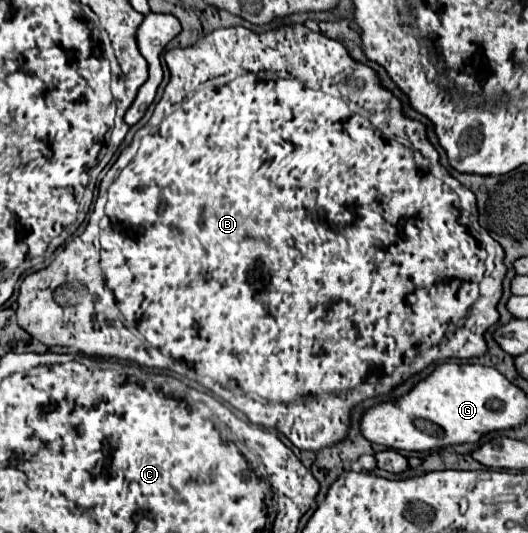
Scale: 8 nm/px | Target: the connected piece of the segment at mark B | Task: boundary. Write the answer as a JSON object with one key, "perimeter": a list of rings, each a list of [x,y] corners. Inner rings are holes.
{"perimeter":[[[297,24],[297,26],[283,26],[283,28],[277,28],[277,30],[271,30],[271,32],[263,32],[263,34],[257,34],[257,32],[251,32],[251,30],[247,30],[247,28],[243,28],[243,26],[235,26],[235,28],[221,28],[221,30],[215,30],[215,32],[211,32],[211,34],[209,34],[209,36],[205,36],[205,38],[203,38],[203,40],[201,40],[201,42],[199,42],[199,44],[193,44],[193,46],[189,46],[189,48],[175,48],[175,50],[169,50],[169,52],[167,52],[167,54],[165,54],[165,62],[167,62],[167,66],[169,66],[169,72],[171,72],[171,80],[169,80],[169,84],[167,84],[167,88],[165,88],[165,92],[163,92],[163,96],[161,96],[161,100],[159,100],[159,102],[157,102],[157,104],[155,104],[155,110],[153,110],[153,116],[151,116],[151,120],[149,120],[149,122],[147,122],[147,124],[145,124],[145,126],[143,126],[143,128],[141,128],[141,130],[139,130],[139,132],[137,132],[137,134],[135,134],[135,135],[134,135],[134,137],[133,137],[133,140],[132,140],[132,142],[131,142],[131,144],[130,144],[130,145],[129,145],[129,146],[128,146],[128,147],[126,147],[126,148],[125,148],[125,149],[124,149],[124,150],[123,150],[123,151],[121,151],[121,153],[120,153],[120,154],[119,154],[119,156],[118,156],[118,159],[117,159],[117,160],[116,160],[116,161],[115,161],[115,163],[114,163],[114,164],[113,164],[113,166],[112,166],[112,167],[111,167],[111,168],[110,168],[110,169],[109,169],[109,171],[108,171],[108,172],[107,172],[107,174],[106,174],[106,176],[104,176],[104,178],[103,178],[103,179],[102,179],[102,180],[101,180],[101,182],[100,182],[100,184],[99,184],[99,194],[98,194],[98,197],[97,197],[97,199],[96,199],[96,202],[95,202],[95,205],[94,205],[94,209],[93,209],[93,211],[92,211],[92,212],[91,212],[91,214],[90,214],[90,216],[89,216],[89,224],[88,224],[88,225],[87,225],[87,227],[86,227],[86,228],[85,228],[85,232],[83,232],[83,234],[81,234],[81,236],[77,236],[77,238],[73,238],[73,240],[71,240],[71,242],[69,242],[69,244],[67,244],[67,246],[65,246],[65,248],[63,248],[63,252],[59,252],[59,254],[57,254],[57,258],[55,258],[55,260],[53,260],[53,262],[51,262],[51,264],[49,264],[49,266],[47,266],[47,268],[43,268],[43,270],[37,270],[37,272],[31,272],[31,274],[27,274],[27,276],[25,276],[25,280],[23,280],[23,282],[21,282],[21,288],[19,288],[19,298],[17,298],[17,304],[19,304],[19,306],[17,306],[17,322],[19,322],[19,326],[21,326],[21,328],[23,328],[23,330],[25,330],[25,332],[29,332],[29,334],[31,334],[31,336],[33,336],[33,338],[35,338],[35,340],[39,340],[39,342],[43,342],[43,344],[45,344],[45,346],[47,346],[47,348],[53,348],[53,346],[59,346],[59,348],[71,348],[71,350],[75,350],[75,352],[83,352],[83,354],[87,354],[87,356],[97,356],[97,358],[117,358],[117,360],[125,360],[125,362],[137,362],[137,364],[139,364],[139,366],[145,366],[145,368],[159,368],[159,370],[171,370],[171,372],[177,372],[177,374],[181,374],[181,376],[187,376],[187,378],[189,378],[189,380],[195,380],[195,382],[199,382],[199,384],[201,384],[201,386],[205,386],[205,388],[207,388],[207,390],[211,390],[211,392],[213,392],[213,394],[217,394],[217,396],[219,396],[219,398],[223,398],[223,400],[225,400],[225,402],[229,402],[229,404],[231,404],[231,406],[233,406],[233,408],[237,408],[237,410],[241,410],[241,412],[243,412],[243,414],[245,414],[245,416],[247,416],[247,418],[249,418],[249,420],[251,420],[251,422],[253,422],[253,424],[259,424],[259,426],[265,426],[265,428],[275,428],[275,430],[277,430],[277,432],[281,432],[281,434],[283,434],[283,436],[285,436],[285,438],[289,438],[289,440],[291,440],[291,442],[293,442],[293,444],[295,444],[295,446],[297,446],[297,448],[299,448],[299,450],[311,450],[311,452],[319,452],[319,450],[321,450],[321,448],[329,448],[329,446],[335,446],[335,444],[339,444],[339,442],[343,442],[343,440],[345,440],[345,438],[347,438],[347,434],[349,434],[349,426],[351,426],[351,412],[353,412],[353,410],[355,410],[355,406],[359,406],[359,404],[361,404],[361,402],[363,402],[363,400],[367,400],[367,398],[375,398],[375,396],[383,396],[383,394],[389,394],[389,392],[391,392],[391,390],[395,390],[395,388],[397,388],[397,386],[399,386],[399,384],[401,384],[401,382],[403,382],[403,376],[401,376],[401,378],[391,378],[391,376],[393,376],[393,372],[395,372],[395,370],[399,370],[399,368],[415,368],[415,374],[419,374],[419,372],[421,372],[421,370],[423,370],[423,368],[427,368],[427,366],[429,366],[429,364],[433,364],[433,362],[441,362],[441,360],[445,360],[445,358],[473,358],[473,356],[485,356],[485,354],[487,354],[487,352],[489,352],[489,346],[487,346],[487,342],[485,342],[485,336],[483,336],[483,334],[485,334],[485,332],[487,332],[487,328],[491,328],[491,326],[493,326],[493,324],[495,324],[495,322],[499,322],[499,312],[497,312],[497,304],[499,304],[499,300],[501,300],[501,297],[502,297],[502,292],[503,292],[503,285],[502,285],[502,284],[503,284],[503,278],[505,278],[505,274],[507,274],[507,268],[505,268],[505,264],[503,264],[503,258],[505,258],[505,253],[504,253],[504,250],[503,250],[503,248],[501,248],[501,244],[499,244],[499,242],[495,242],[495,240],[493,240],[493,238],[491,238],[491,236],[489,236],[489,232],[485,232],[485,230],[479,230],[479,228],[475,228],[475,230],[477,230],[477,232],[479,232],[479,234],[481,234],[481,240],[483,240],[483,242],[485,242],[485,248],[487,248],[487,252],[485,252],[485,248],[481,248],[481,244],[479,244],[479,242],[477,242],[477,240],[475,240],[475,238],[473,238],[473,236],[471,236],[471,232],[469,232],[469,212],[465,212],[465,224],[463,224],[463,220],[461,220],[461,208],[459,208],[459,198],[457,198],[457,194],[455,194],[455,192],[453,192],[453,190],[451,190],[451,188],[455,188],[455,190],[469,190],[469,188],[465,188],[465,186],[463,186],[463,184],[461,184],[461,182],[459,182],[459,180],[455,180],[455,178],[453,178],[453,176],[451,176],[451,174],[449,174],[449,172],[447,172],[447,168],[443,168],[443,166],[441,166],[441,164],[427,164],[427,162],[425,162],[425,160],[427,160],[427,158],[439,158],[439,156],[437,156],[437,152],[435,152],[435,150],[433,150],[433,148],[431,148],[431,146],[429,146],[429,140],[427,140],[427,132],[425,132],[425,126],[423,126],[423,124],[421,124],[421,122],[417,122],[417,120],[411,120],[411,118],[407,118],[407,116],[403,116],[403,110],[401,110],[401,100],[399,100],[399,98],[395,98],[395,96],[393,96],[393,94],[391,94],[391,92],[389,92],[389,90],[387,90],[387,88],[383,88],[383,84],[381,84],[381,80],[379,80],[379,74],[377,74],[377,72],[375,72],[375,70],[373,70],[373,68],[371,68],[371,66],[367,66],[367,64],[361,64],[361,62],[355,62],[355,60],[353,60],[353,58],[351,58],[351,56],[349,56],[349,52],[347,52],[347,48],[345,48],[345,46],[343,46],[343,44],[341,44],[341,42],[337,42],[337,40],[331,40],[331,38],[327,38],[327,36],[325,36],[325,34],[315,34],[315,32],[311,32],[311,30],[309,30],[309,28],[307,28],[307,26],[299,26],[299,24]],[[321,86],[323,86],[323,88],[335,88],[335,92],[343,92],[343,96],[347,96],[347,100],[343,100],[343,98],[341,98],[341,96],[335,96],[335,94],[329,94],[329,92],[325,92],[325,90],[321,90]],[[375,114],[381,114],[381,116],[379,116],[379,122],[381,122],[381,124],[383,124],[383,132],[385,132],[385,134],[387,134],[387,136],[395,136],[395,138],[387,138],[387,136],[385,136],[385,134],[383,134],[383,132],[381,132],[381,130],[379,130],[379,128],[377,128],[377,126],[373,126],[373,122],[371,122],[371,120],[373,120],[373,118],[375,118]],[[435,346],[437,346],[437,348],[439,348],[439,352],[441,352],[441,354],[439,354],[439,356],[437,356],[437,358],[425,358],[425,360],[423,360],[423,358],[421,358],[421,354],[423,354],[423,352],[427,352],[427,350],[431,350],[431,348],[435,348]]]}

